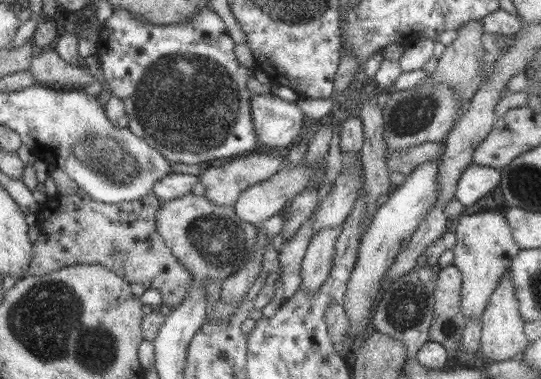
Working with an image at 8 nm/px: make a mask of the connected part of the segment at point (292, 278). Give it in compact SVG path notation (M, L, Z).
M313 214L305 223L299 225L299 229L283 243L278 253L278 265L280 266L280 279L283 286L283 299L291 298L302 283L300 263L313 231Z

